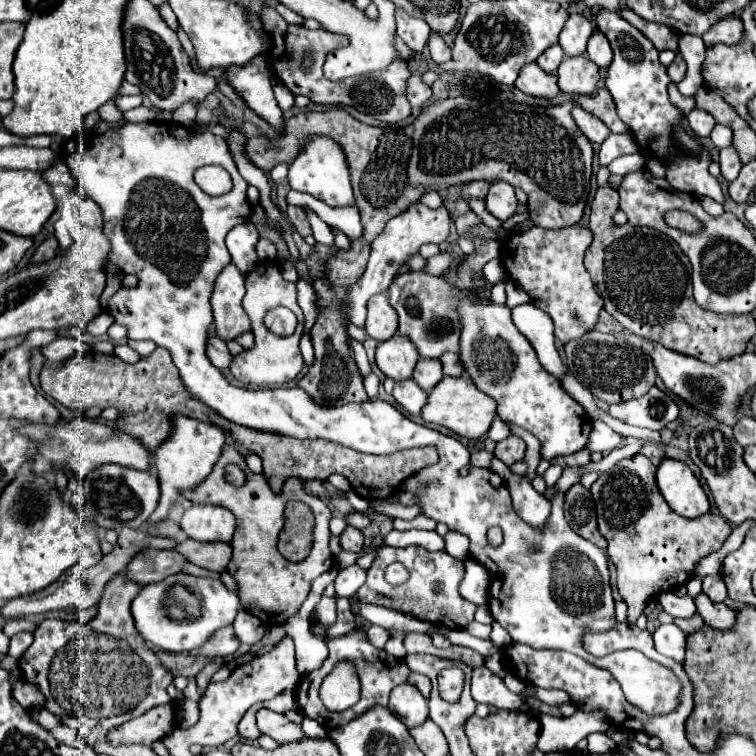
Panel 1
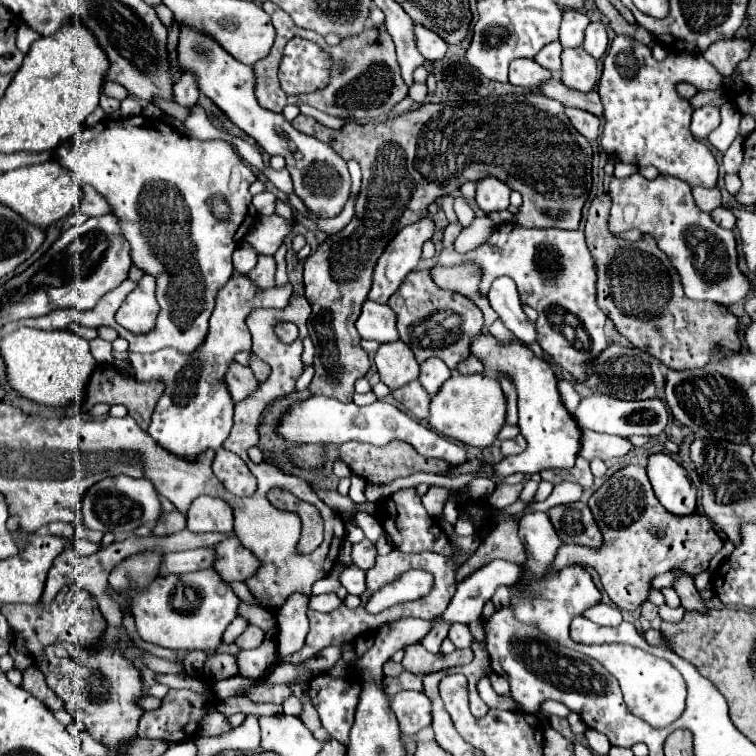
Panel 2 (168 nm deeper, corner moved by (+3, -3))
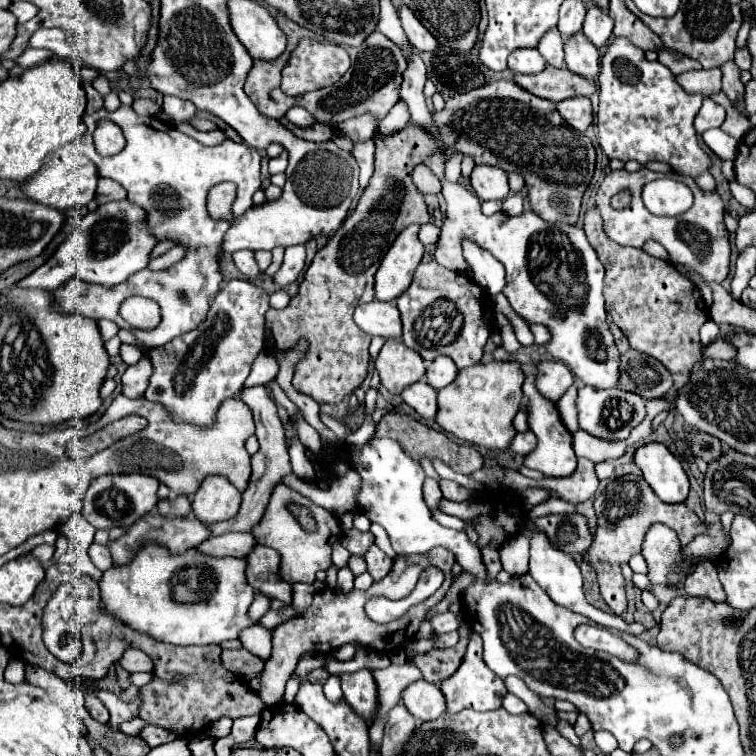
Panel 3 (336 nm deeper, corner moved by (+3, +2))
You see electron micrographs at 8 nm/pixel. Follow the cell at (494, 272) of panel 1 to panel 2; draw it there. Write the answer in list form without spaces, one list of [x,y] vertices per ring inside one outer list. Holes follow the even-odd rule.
[[[498,276],[492,282],[492,288],[488,292],[490,306],[498,314],[498,318],[504,322],[504,326],[524,344],[538,342],[536,324],[528,320],[528,316],[522,310],[522,302],[516,290],[516,284],[508,280],[508,276]]]

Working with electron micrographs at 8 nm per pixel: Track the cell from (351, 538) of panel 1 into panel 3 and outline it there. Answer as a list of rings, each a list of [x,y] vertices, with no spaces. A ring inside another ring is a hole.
[[[372,545],[372,549],[368,549],[368,555],[364,555],[364,559],[368,563],[368,573],[374,577],[374,581],[384,579],[392,569],[392,559],[388,555],[384,555],[384,551],[380,551],[376,545]]]

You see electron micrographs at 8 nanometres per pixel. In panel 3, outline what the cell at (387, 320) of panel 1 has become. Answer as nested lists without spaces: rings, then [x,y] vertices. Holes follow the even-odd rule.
[[[372,301],[372,303],[364,303],[356,307],[354,321],[368,335],[378,335],[384,339],[402,335],[400,311],[392,301],[388,303]]]

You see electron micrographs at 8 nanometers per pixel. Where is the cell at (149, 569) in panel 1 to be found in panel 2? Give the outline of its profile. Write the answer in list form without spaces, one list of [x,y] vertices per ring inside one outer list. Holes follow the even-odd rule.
[[[198,548],[198,550],[184,550],[184,552],[172,552],[162,558],[158,576],[168,574],[188,574],[202,568],[210,568],[214,562],[212,548]]]

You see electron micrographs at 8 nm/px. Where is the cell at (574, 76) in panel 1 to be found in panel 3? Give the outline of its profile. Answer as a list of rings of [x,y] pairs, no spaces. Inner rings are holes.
[[[582,31],[564,41],[564,51],[570,71],[584,75],[586,79],[594,79],[600,73],[600,53]]]

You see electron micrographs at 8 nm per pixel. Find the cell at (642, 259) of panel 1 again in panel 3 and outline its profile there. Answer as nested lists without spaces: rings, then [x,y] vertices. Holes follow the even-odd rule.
[[[596,207],[586,213],[584,231],[598,253],[598,259],[606,267],[606,311],[612,315],[616,327],[626,335],[630,347],[658,359],[670,373],[688,375],[702,355],[698,327],[708,319],[698,287],[680,275],[672,263],[656,259],[642,249],[620,247],[610,241],[602,229],[602,219]]]

